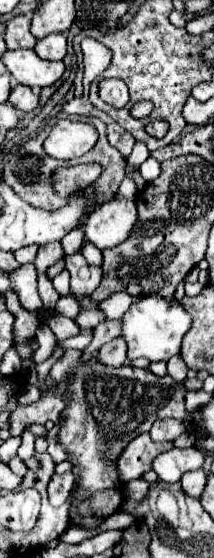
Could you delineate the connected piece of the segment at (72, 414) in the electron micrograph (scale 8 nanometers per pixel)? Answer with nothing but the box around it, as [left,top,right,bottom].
[17,339,187,529]

